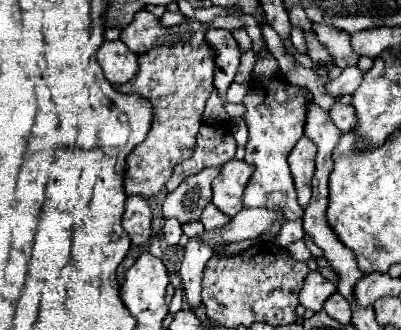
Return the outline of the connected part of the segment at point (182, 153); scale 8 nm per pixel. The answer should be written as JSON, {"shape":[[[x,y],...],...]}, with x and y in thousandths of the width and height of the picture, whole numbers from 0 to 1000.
{"shape":[[[466,61],[461,73],[436,79],[436,91],[451,91],[451,97],[481,91],[481,109],[471,121],[451,121],[441,133],[401,133],[401,139],[377,145],[367,164],[347,170],[342,236],[332,236],[322,255],[292,261],[307,279],[337,279],[352,297],[372,303],[377,327],[382,327],[382,364],[377,364],[377,394],[372,394],[367,418],[317,473],[317,521],[312,521],[312,545],[307,545],[307,570],[312,570],[317,594],[357,594],[357,600],[387,594],[421,545],[436,491],[466,485],[476,473],[476,461],[486,448],[486,412],[501,382],[511,303],[521,297],[521,285],[531,273],[531,206],[536,206],[531,152],[506,121],[516,85],[491,61]]]}

